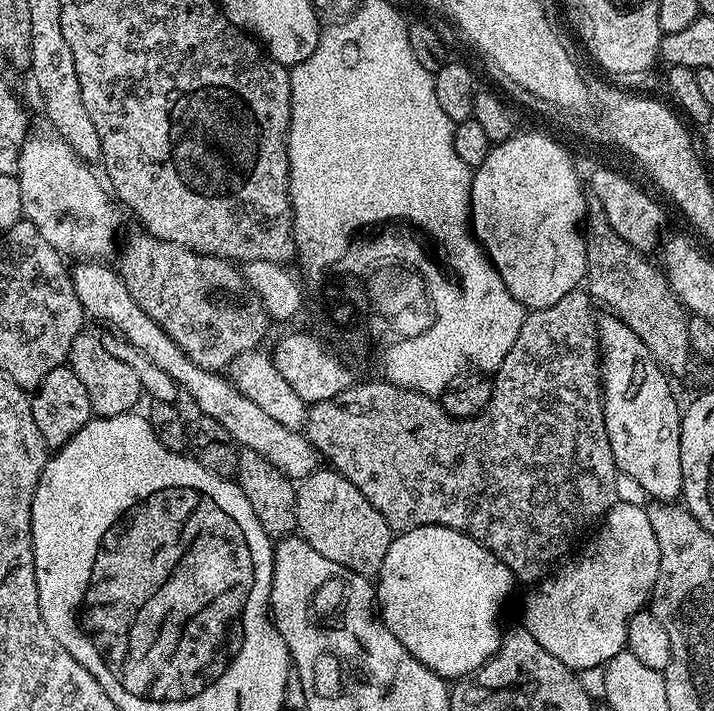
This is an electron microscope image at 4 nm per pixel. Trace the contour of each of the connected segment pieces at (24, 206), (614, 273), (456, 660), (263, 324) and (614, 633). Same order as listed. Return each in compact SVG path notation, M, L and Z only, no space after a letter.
M58 134L51 135L29 135L20 147L20 157L16 163L18 175L14 180L18 189L18 207L23 219L31 222L38 230L38 234L42 234L42 238L46 238L46 242L50 242L50 246L54 246L54 250L58 250L61 256L65 258L71 257L70 255L80 256L76 258L84 262L103 261L108 258L104 256L110 255L112 251L113 255L117 251L118 240L116 244L115 236L120 228L121 209L114 203L109 189L96 181L95 174L88 169L91 167L74 154L68 141Z
M588 194L584 198L582 231L586 242L586 288L597 301L605 304L611 315L617 316L650 350L665 373L680 376L694 363L688 337L689 313L680 299L672 293L667 277L659 267L654 268L648 258L623 240L610 226L602 202Z
M422 526L399 533L390 550L386 550L375 585L378 615L390 634L394 634L422 666L445 678L467 678L500 648L502 632L496 629L496 615L512 584L514 577L509 568L474 538L446 526Z
M136 230L125 244L123 241L119 256L118 271L130 298L198 366L224 370L249 346L263 345L270 325L268 311L233 261L186 250L143 230Z
M618 502L604 515L599 528L600 533L577 560L561 563L539 581L524 600L523 627L546 654L554 654L558 662L573 670L599 668L614 658L614 654L625 651L630 618L649 603L660 569L658 538L654 538L654 526L650 526L647 507Z

